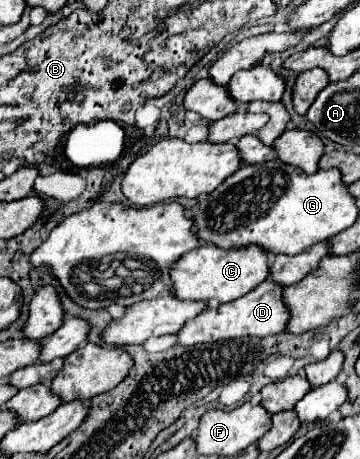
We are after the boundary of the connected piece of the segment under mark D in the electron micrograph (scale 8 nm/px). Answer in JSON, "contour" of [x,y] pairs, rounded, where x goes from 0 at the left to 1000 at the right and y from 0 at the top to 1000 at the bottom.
{"contour":[[[731,612],[731,621],[708,625],[697,638],[642,656],[619,660],[603,673],[575,669],[564,673],[547,691],[525,695],[508,717],[492,721],[486,730],[486,752],[503,756],[531,756],[531,752],[558,752],[558,747],[592,747],[614,739],[647,739],[647,734],[675,734],[675,730],[708,730],[708,734],[742,734],[764,725],[786,725],[797,712],[797,673],[781,656],[781,621],[764,621],[758,612]]]}

